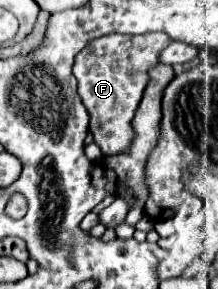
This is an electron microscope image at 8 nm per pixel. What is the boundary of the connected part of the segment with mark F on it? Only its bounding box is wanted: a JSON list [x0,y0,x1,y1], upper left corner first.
[73,33,171,157]

